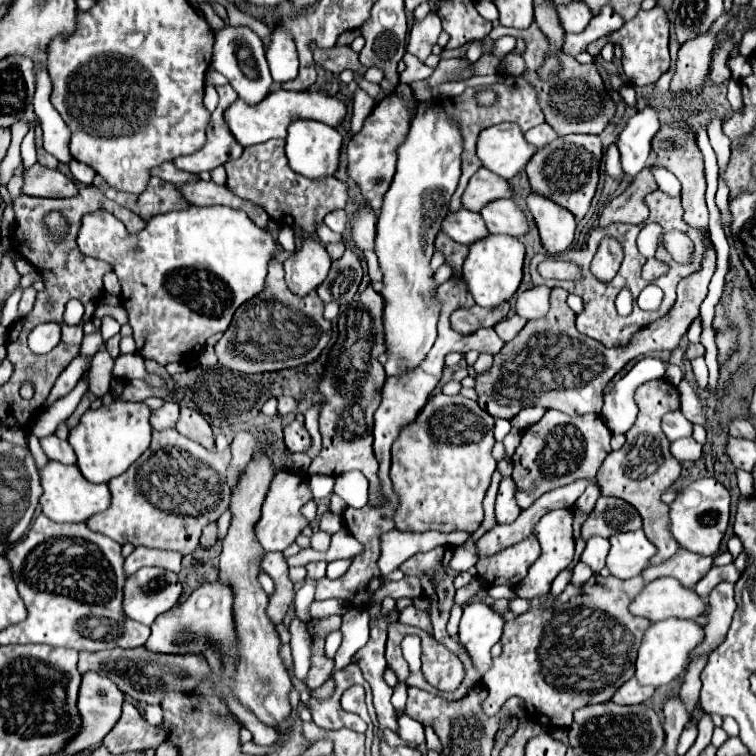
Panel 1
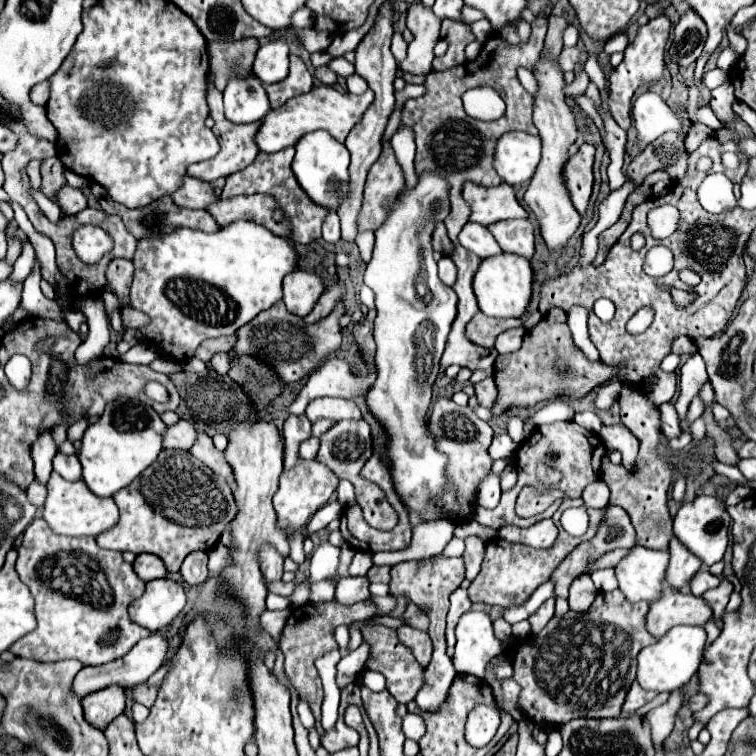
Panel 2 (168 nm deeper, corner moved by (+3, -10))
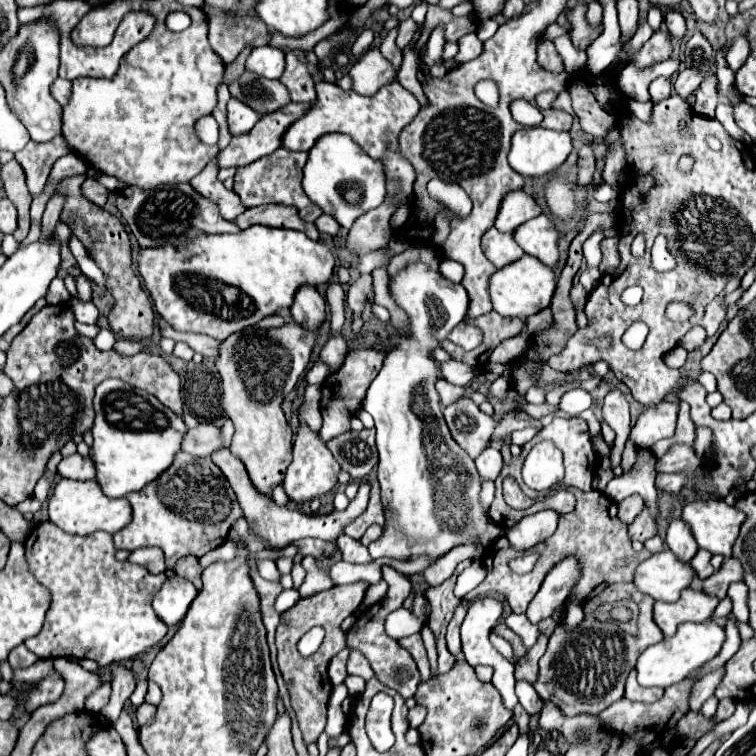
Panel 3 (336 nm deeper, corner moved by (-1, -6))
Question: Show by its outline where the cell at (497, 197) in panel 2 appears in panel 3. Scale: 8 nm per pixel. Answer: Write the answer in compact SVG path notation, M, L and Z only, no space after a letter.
M524 190L508 192L508 196L504 196L504 200L500 204L500 212L496 214L494 228L498 228L500 232L512 234L516 230L516 226L524 224L526 220L530 220L538 214L542 214L542 210L530 194L526 194Z

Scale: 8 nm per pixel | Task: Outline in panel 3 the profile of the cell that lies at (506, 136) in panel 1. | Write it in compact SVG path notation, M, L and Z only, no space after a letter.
M540 126L522 128L512 136L508 162L524 178L536 178L556 170L570 154L572 138L568 132L546 130Z

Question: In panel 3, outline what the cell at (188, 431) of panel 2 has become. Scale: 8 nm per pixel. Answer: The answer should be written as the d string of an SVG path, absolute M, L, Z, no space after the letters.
M206 422L198 424L196 428L190 428L182 440L182 450L198 458L210 456L218 448L222 448L220 428L216 428L214 424L206 424Z

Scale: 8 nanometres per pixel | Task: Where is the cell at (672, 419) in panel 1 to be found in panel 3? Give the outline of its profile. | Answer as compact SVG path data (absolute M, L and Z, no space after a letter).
M664 400L658 406L650 406L640 414L636 426L630 432L630 440L640 448L650 448L654 442L662 438L670 438L678 420L678 402Z

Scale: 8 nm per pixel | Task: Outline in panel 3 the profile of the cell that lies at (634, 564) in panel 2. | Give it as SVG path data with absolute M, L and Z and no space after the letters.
M670 548L652 554L642 560L634 572L634 586L662 602L676 602L680 592L690 586L694 578L694 570L690 564L682 564Z

